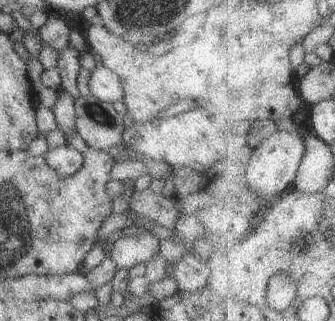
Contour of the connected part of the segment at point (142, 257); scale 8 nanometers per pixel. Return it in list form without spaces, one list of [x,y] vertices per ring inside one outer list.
[[[150,231],[128,232],[114,242],[108,253],[117,269],[128,270],[137,263],[148,262],[158,253],[158,239]]]

